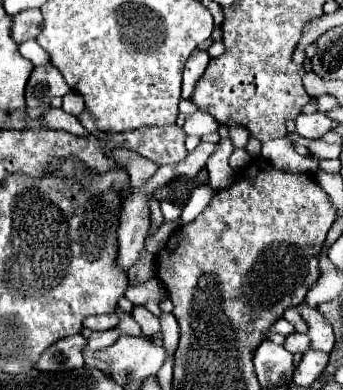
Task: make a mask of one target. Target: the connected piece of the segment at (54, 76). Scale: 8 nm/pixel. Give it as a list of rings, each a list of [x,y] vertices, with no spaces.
[[[47,63],[43,67],[35,67],[27,87],[25,87],[25,101],[27,107],[41,107],[41,105],[49,105],[49,101],[53,97],[63,97],[67,95],[71,89],[65,83],[61,71]]]

